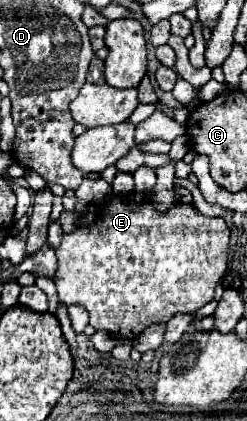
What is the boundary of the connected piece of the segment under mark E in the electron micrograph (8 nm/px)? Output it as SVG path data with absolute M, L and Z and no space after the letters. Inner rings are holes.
M132 194L128 196L112 196L106 202L98 202L98 204L90 204L86 216L82 218L82 226L76 228L70 234L64 234L60 248L56 250L58 256L58 270L56 270L56 288L58 288L58 298L62 304L70 306L70 304L82 304L88 314L90 314L90 326L94 326L96 330L106 330L112 336L118 338L126 338L126 340L134 340L136 336L140 336L140 332L144 328L148 328L150 324L164 324L168 322L174 314L194 314L198 308L202 308L204 304L208 304L214 298L214 288L216 284L222 280L222 276L226 274L228 268L228 244L230 244L230 230L226 226L226 222L222 218L210 218L210 216L202 216L200 212L196 212L190 204L182 204L178 202L170 212L160 214L154 210L154 206L150 202L142 202L136 204Z

